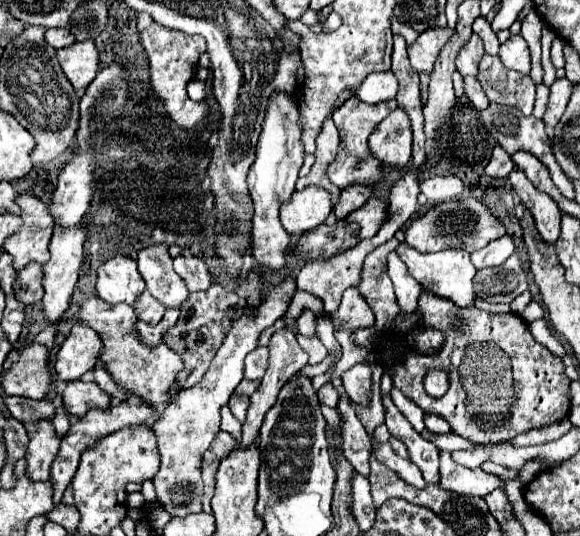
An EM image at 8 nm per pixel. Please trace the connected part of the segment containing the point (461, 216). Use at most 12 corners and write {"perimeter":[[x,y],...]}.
{"perimeter":[[478,198],[432,206],[404,228],[418,252],[476,252],[504,236]]}

